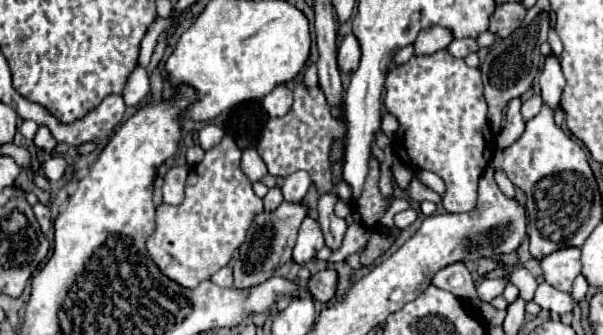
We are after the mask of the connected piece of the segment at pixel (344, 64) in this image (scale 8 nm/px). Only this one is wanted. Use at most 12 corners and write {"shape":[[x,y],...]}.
{"shape":[[353,34],[337,50],[339,70],[357,70],[361,50]]}

